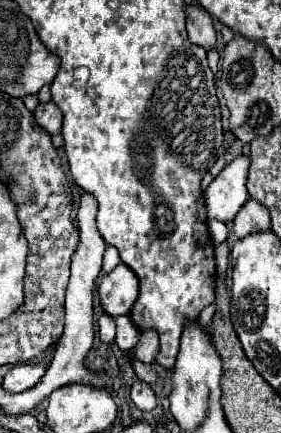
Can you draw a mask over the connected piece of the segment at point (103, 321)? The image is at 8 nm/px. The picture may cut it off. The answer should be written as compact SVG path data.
M104 313L98 320L98 326L99 335L101 335L101 341L103 341L103 343L111 343L111 341L115 339L115 319L113 319L111 315Z

